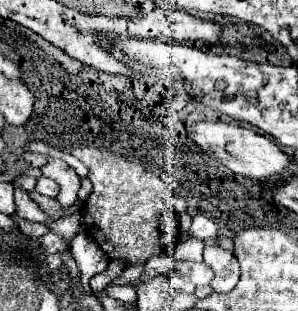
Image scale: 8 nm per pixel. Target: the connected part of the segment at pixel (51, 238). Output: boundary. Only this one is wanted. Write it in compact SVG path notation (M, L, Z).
M47 233L47 235L41 237L41 245L45 247L47 253L61 253L71 245L71 241L61 239L57 233Z

